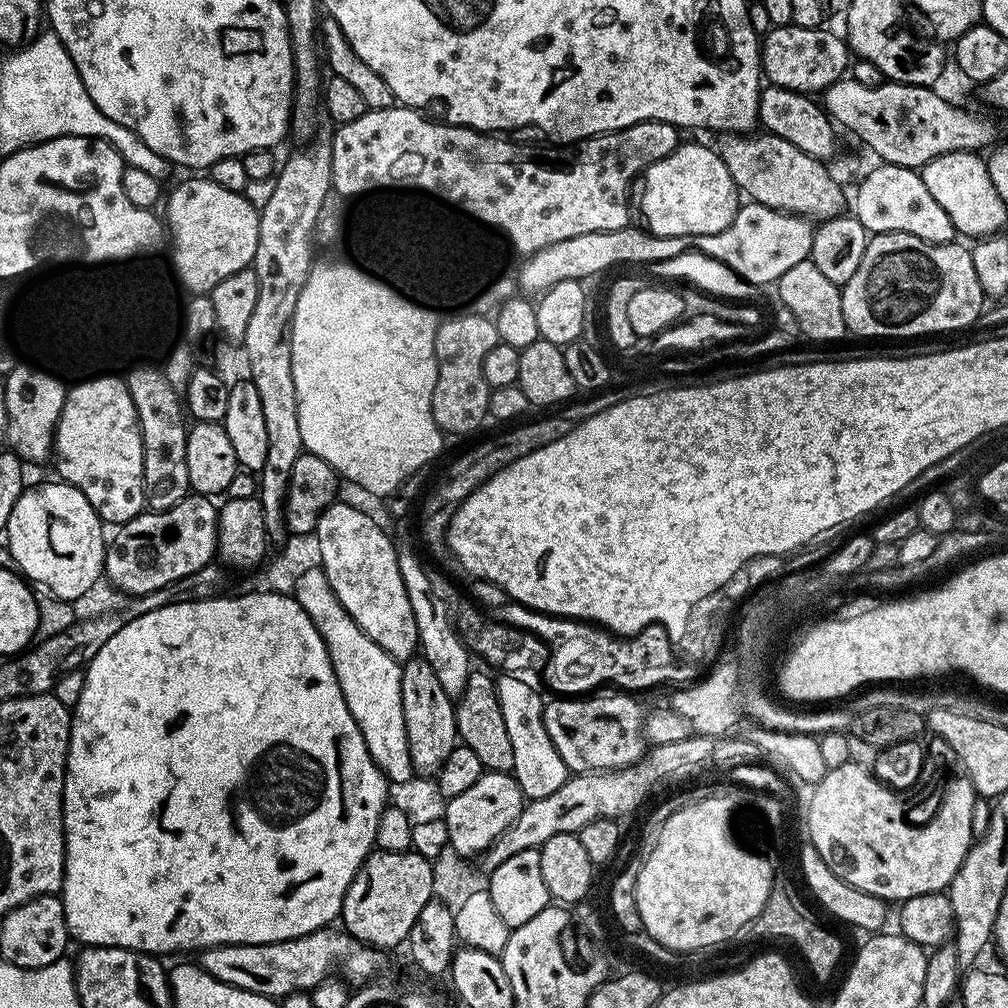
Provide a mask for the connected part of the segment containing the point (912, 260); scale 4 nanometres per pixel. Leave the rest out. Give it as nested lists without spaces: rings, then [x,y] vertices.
[[[877,232],[869,239],[866,254],[862,254],[862,262],[858,262],[854,278],[842,285],[840,297],[848,332],[856,338],[955,334],[971,329],[971,324],[979,318],[986,303],[982,286],[978,286],[978,274],[974,274],[971,251],[967,247],[963,248],[960,242],[931,244],[922,242],[922,238],[897,232]]]

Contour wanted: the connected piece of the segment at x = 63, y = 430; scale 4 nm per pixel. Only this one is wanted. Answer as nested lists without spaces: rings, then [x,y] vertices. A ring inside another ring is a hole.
[[[96,374],[93,380],[84,380],[81,384],[76,384],[67,389],[64,394],[64,405],[62,406],[62,414],[56,423],[56,439],[54,441],[54,461],[56,460],[56,472],[61,481],[73,484],[78,490],[82,490],[82,494],[86,494],[86,498],[90,502],[90,506],[94,506],[94,510],[100,515],[101,521],[105,525],[119,526],[130,522],[135,516],[139,516],[145,511],[144,503],[144,487],[142,486],[142,434],[140,433],[140,423],[138,422],[138,410],[134,408],[134,398],[130,398],[130,390],[127,383],[123,379],[120,380],[116,376],[100,376],[104,374]]]

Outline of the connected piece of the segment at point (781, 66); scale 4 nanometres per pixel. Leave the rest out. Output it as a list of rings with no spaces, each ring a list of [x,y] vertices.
[[[781,24],[763,37],[760,50],[762,76],[769,85],[805,94],[820,94],[850,68],[850,49],[843,35],[827,32],[827,27],[807,28]]]

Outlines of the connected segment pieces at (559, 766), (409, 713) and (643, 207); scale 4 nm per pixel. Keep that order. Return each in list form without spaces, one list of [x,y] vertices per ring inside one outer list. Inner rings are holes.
[[[504,674],[496,680],[498,702],[502,706],[502,718],[506,718],[506,730],[510,734],[510,742],[514,746],[514,766],[511,775],[516,777],[518,786],[528,800],[546,798],[546,794],[554,794],[558,786],[562,786],[569,778],[566,762],[558,754],[554,742],[550,742],[550,734],[546,734],[544,725],[545,697],[540,697],[528,684],[520,680],[511,680],[511,675]]]
[[[413,658],[403,661],[400,669],[400,677],[402,678],[404,725],[406,726],[406,734],[408,735],[412,766],[419,775],[421,772],[422,775],[429,775],[428,777],[431,777],[433,774],[439,772],[442,762],[446,762],[450,750],[457,747],[456,705],[453,697],[448,696],[446,690],[442,690],[442,686],[438,682],[437,676],[434,675],[434,669],[431,668],[430,662],[426,662],[423,658]]]
[[[677,143],[676,149],[666,158],[651,164],[642,173],[644,185],[640,188],[640,216],[643,227],[654,236],[701,236],[702,234],[718,234],[732,224],[738,207],[738,189],[730,178],[730,170],[722,162],[719,151],[715,147],[707,148],[704,144]]]

